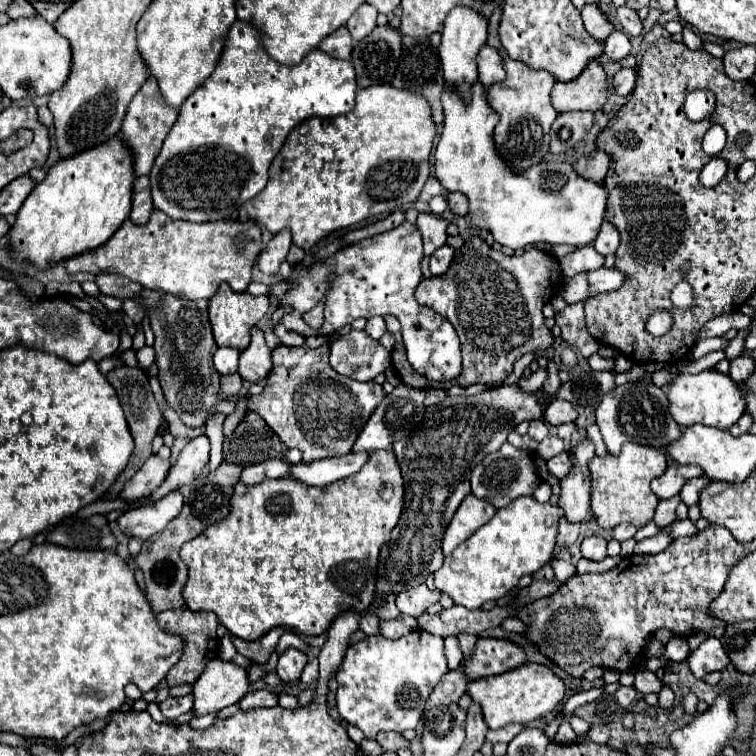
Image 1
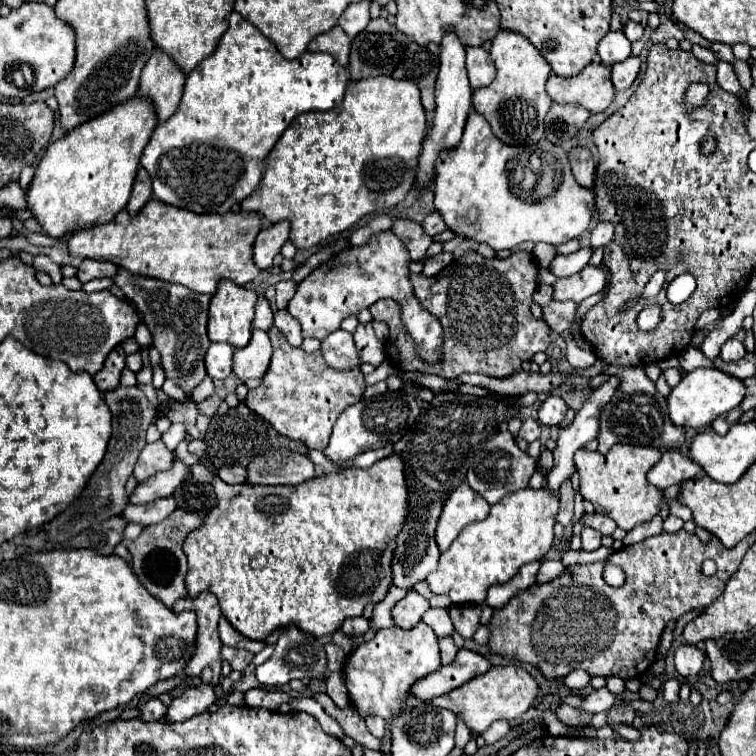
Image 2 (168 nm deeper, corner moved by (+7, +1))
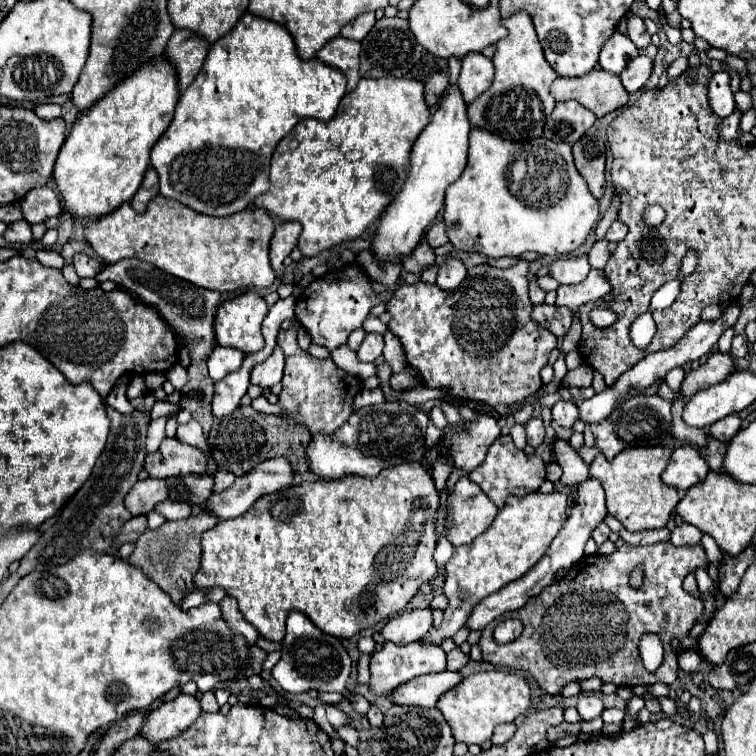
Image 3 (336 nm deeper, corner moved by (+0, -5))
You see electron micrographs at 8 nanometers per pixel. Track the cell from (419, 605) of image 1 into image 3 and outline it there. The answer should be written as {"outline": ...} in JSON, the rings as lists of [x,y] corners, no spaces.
{"outline":[[[417,608],[403,612],[399,616],[393,616],[387,624],[383,624],[381,634],[385,640],[395,644],[411,644],[421,640],[433,626],[431,610],[429,608]]]}

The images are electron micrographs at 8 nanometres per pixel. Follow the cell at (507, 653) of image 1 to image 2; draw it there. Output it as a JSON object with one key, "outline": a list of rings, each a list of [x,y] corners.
{"outline":[[[462,648],[452,664],[442,666],[434,674],[426,674],[424,678],[416,680],[410,686],[410,696],[428,702],[436,696],[442,696],[442,694],[462,686],[464,682],[472,680],[474,676],[484,674],[486,670],[490,670],[490,662],[486,658]]]}

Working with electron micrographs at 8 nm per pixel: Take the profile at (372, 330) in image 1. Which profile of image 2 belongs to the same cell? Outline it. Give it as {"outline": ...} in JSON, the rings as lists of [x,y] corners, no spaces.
{"outline":[[[358,324],[356,332],[354,332],[354,344],[356,344],[356,350],[358,350],[358,356],[360,356],[360,362],[370,362],[374,366],[380,366],[386,358],[386,352],[384,352],[384,344],[382,340],[376,338],[374,334],[374,328],[372,324]]]}

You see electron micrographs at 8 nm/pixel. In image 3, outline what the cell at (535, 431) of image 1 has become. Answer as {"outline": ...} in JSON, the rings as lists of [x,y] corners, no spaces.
{"outline":[[[531,418],[525,428],[527,428],[527,444],[533,446],[533,448],[541,446],[543,440],[545,440],[545,426],[543,426],[543,420],[541,420],[541,418]]]}

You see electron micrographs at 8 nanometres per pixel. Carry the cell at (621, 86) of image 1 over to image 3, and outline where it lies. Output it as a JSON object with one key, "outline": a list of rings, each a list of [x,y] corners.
{"outline":[[[639,54],[635,60],[631,60],[631,64],[627,64],[627,68],[621,72],[621,82],[623,82],[625,90],[629,94],[637,92],[647,82],[651,68],[653,68],[653,62],[647,56]]]}

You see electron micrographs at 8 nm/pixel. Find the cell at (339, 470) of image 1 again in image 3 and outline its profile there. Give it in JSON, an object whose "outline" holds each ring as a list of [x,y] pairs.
{"outline":[[[275,456],[271,460],[265,460],[265,462],[257,464],[251,472],[239,476],[229,490],[225,490],[221,494],[213,494],[211,500],[209,500],[209,508],[219,518],[225,518],[225,520],[227,518],[235,518],[235,516],[241,516],[243,512],[247,512],[255,504],[257,498],[261,498],[265,494],[279,492],[279,490],[283,490],[287,486],[293,486],[295,482],[297,482],[297,472],[291,468],[289,460],[283,458],[283,456]]]}

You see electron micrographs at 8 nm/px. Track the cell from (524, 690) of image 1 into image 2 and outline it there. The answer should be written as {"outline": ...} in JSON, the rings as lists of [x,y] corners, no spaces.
{"outline":[[[510,664],[510,666],[492,666],[488,672],[468,680],[450,694],[432,698],[432,704],[436,708],[446,708],[456,716],[460,716],[462,722],[470,728],[470,732],[482,734],[496,720],[520,718],[530,708],[536,694],[538,694],[538,684],[534,682],[534,678],[524,668]]]}

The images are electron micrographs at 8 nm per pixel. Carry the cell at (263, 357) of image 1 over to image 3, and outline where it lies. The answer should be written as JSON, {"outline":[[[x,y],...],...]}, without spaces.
{"outline":[[[275,346],[275,352],[267,360],[255,364],[255,370],[251,370],[251,384],[257,384],[261,388],[271,388],[273,384],[281,382],[283,362],[285,362],[283,350]]]}

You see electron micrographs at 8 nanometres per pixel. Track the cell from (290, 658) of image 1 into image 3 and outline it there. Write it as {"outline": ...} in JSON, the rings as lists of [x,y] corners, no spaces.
{"outline":[[[293,610],[287,618],[287,634],[281,642],[281,660],[271,670],[277,684],[291,694],[301,694],[307,690],[319,692],[343,692],[351,672],[351,658],[343,648],[341,640],[323,634],[303,612]]]}

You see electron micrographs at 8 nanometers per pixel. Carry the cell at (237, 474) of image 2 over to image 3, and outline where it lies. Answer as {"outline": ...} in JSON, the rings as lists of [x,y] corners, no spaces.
{"outline":[[[217,470],[217,474],[215,474],[215,492],[223,492],[223,490],[231,488],[233,482],[235,482],[235,474],[225,472],[225,470]]]}

